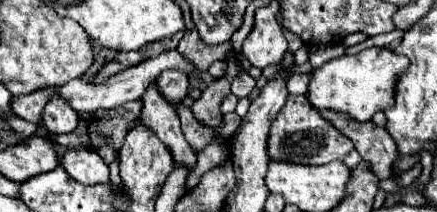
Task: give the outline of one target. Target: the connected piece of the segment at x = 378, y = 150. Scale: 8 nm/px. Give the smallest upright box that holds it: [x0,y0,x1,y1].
[321,114,399,180]

